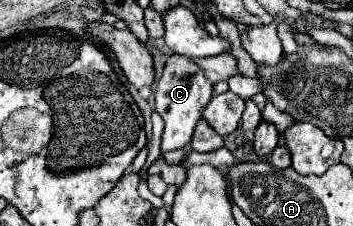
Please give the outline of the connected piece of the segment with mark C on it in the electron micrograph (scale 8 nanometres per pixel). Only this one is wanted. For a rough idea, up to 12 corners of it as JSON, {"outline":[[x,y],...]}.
{"outline":[[179,54],[155,82],[161,152],[185,148],[213,84]]}

